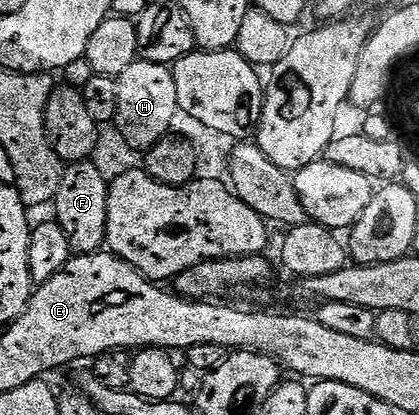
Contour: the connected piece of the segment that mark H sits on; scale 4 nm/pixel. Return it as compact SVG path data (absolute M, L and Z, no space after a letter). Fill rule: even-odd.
M139 59L125 73L117 76L117 117L114 126L118 128L124 144L131 147L135 153L146 152L148 147L157 145L157 141L167 138L171 127L175 123L175 115L180 114L177 105L177 85L173 85L173 73L171 67L165 63L150 63Z

